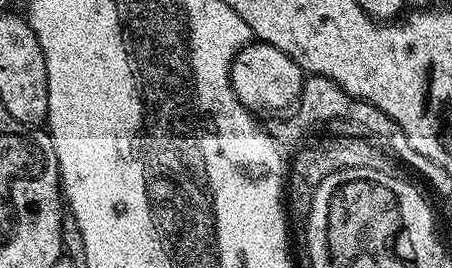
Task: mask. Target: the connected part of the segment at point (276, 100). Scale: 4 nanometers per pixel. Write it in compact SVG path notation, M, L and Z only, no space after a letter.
M262 42L243 45L231 61L231 85L239 101L248 110L260 108L263 112L279 114L290 109L298 101L304 79L303 69L293 62L293 58L289 58L289 54L277 50L277 46Z

